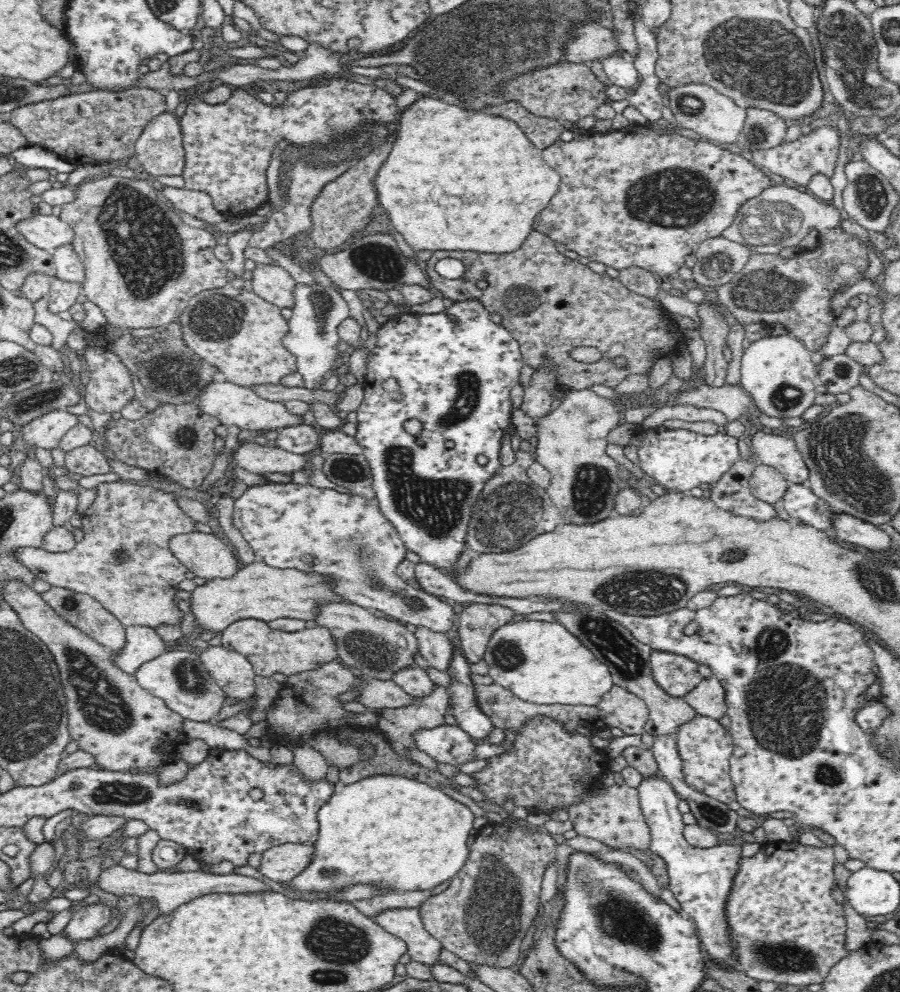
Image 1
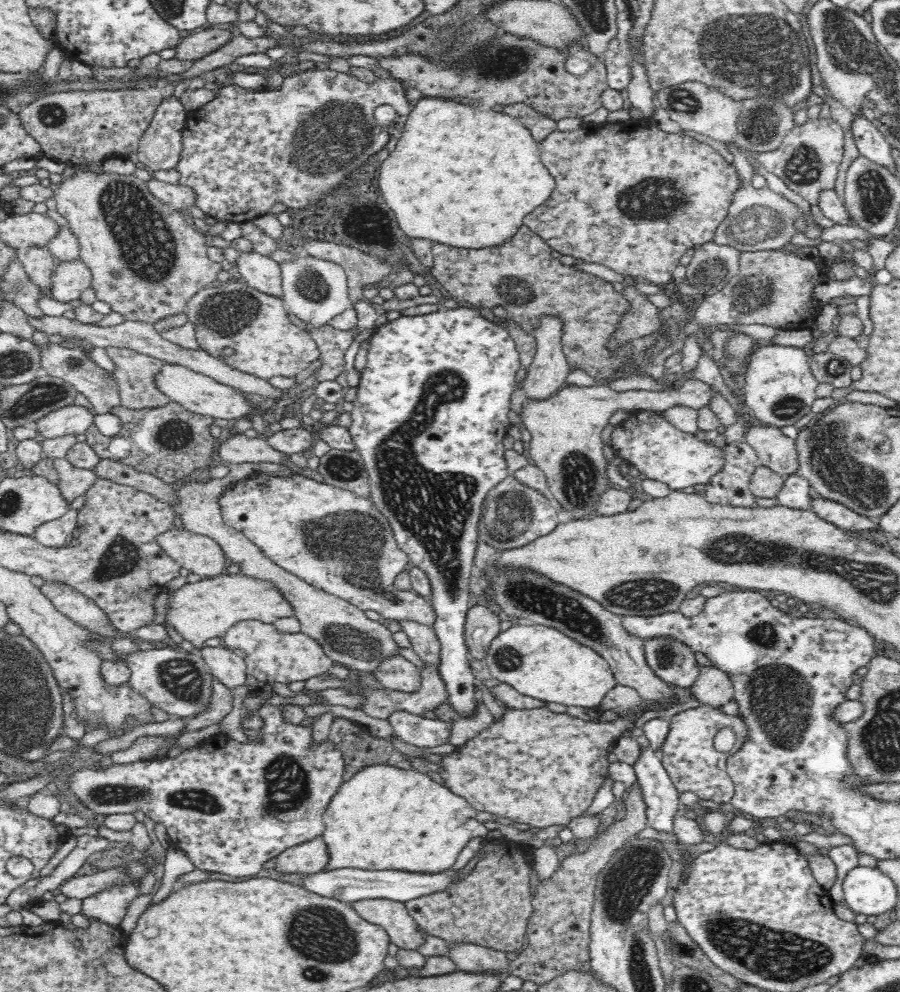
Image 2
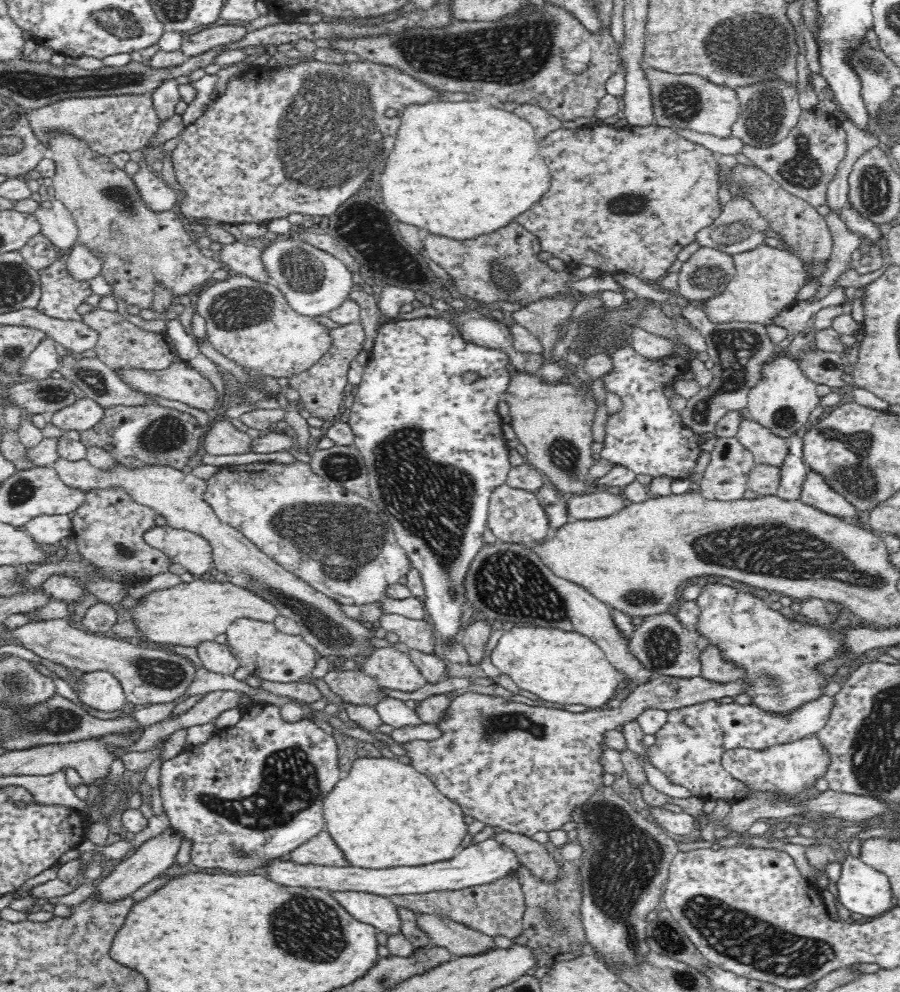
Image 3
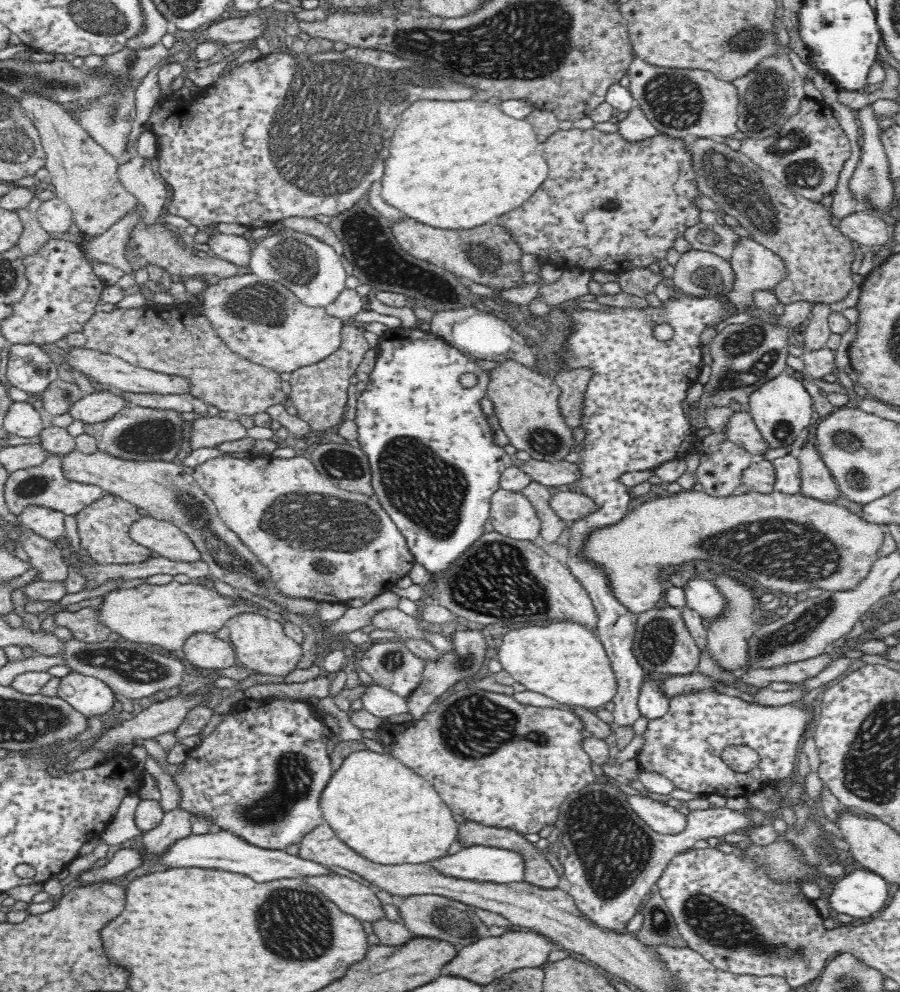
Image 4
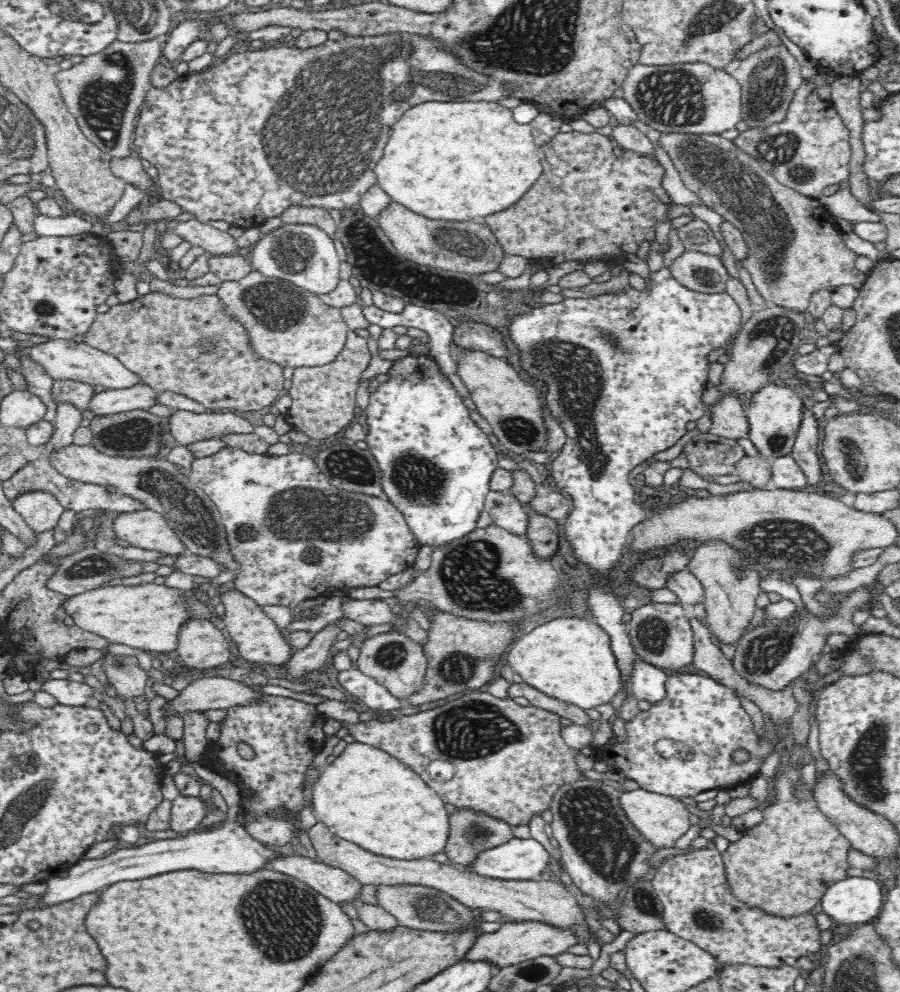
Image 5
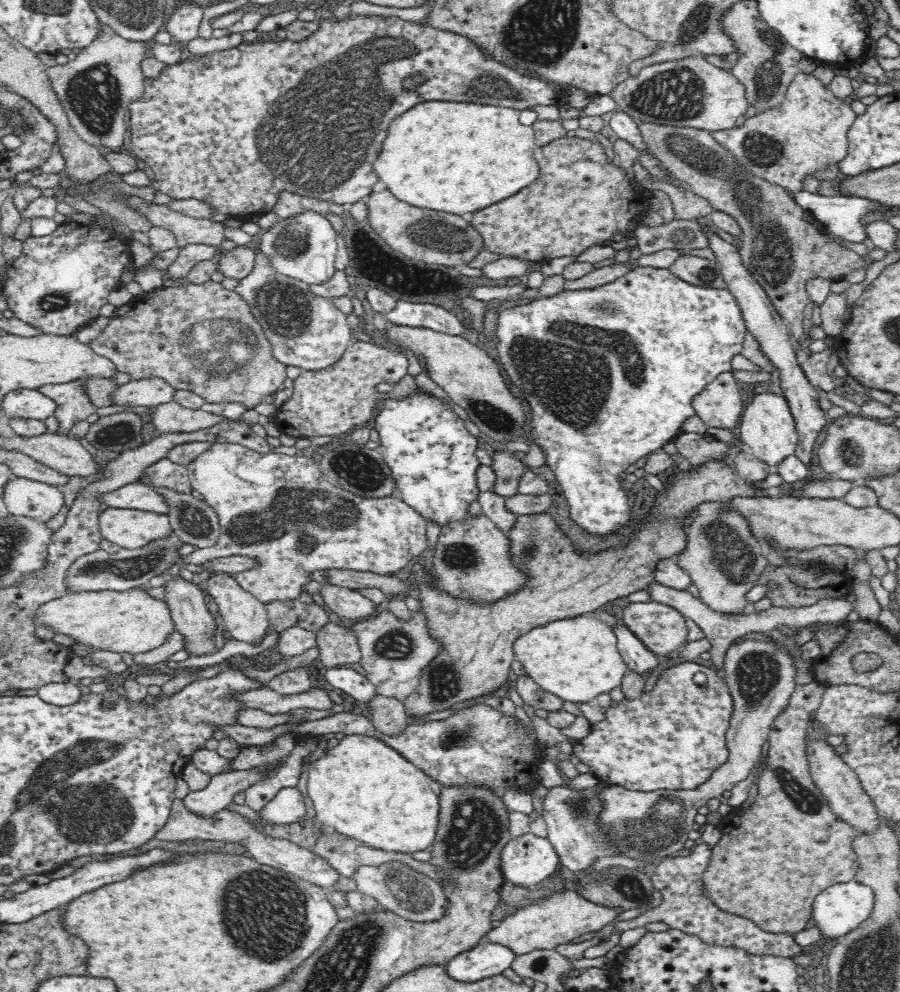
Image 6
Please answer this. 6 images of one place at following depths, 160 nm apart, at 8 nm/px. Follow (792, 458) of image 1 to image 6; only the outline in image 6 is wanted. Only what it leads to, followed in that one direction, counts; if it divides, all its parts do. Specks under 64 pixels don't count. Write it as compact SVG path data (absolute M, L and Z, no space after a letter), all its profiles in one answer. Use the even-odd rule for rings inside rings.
M728 369L720 372L694 398L694 410L708 427L737 431L745 409L739 384Z

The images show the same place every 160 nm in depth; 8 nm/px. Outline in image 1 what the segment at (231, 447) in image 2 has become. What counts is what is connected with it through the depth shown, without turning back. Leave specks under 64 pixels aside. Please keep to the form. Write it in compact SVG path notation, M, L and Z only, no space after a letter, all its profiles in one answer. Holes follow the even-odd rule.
M252 439L240 442L240 446L233 452L233 459L240 468L262 477L276 472L292 476L308 468L304 455L288 452L273 443L261 445Z

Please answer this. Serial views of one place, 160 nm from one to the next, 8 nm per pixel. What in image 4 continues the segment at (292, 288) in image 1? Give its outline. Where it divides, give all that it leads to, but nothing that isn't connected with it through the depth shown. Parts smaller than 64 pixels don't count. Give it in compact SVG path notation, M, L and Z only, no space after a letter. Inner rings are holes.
M215 233L208 238L208 246L215 257L230 262L242 271L249 271L253 245L250 240L232 234Z

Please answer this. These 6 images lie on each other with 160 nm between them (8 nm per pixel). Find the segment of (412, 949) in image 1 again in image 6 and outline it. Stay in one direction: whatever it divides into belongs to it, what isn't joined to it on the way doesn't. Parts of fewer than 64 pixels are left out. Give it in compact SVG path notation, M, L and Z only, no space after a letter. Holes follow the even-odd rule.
M175 797L172 801L169 817L156 831L153 836L158 840L180 841L188 839L208 839L230 842L230 844L242 844L247 850L247 854L259 862L260 864L282 870L292 875L298 875L298 878L325 889L330 893L334 889L334 884L338 884L338 878L342 875L334 868L325 858L318 856L312 849L304 849L303 847L293 843L288 839L279 839L264 835L258 831L256 827L251 826L245 821L242 815L225 807L218 814L210 816L210 818L202 818L194 816L186 810L183 799Z

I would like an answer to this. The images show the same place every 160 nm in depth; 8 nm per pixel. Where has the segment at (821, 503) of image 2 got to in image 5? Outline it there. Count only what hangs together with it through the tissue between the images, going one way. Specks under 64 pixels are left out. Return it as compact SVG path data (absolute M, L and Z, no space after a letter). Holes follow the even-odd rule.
M807 407L804 410L805 420L798 430L795 443L789 454L805 474L807 484L818 486L824 482L822 460L818 454L818 422Z

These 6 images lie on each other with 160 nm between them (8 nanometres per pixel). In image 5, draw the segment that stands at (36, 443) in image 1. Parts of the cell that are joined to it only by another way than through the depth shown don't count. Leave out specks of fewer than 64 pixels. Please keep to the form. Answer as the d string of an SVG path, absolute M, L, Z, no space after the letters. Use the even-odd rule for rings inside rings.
M138 384L132 388L104 390L94 393L87 409L98 416L110 416L136 409L146 410L155 404L157 392L146 384Z

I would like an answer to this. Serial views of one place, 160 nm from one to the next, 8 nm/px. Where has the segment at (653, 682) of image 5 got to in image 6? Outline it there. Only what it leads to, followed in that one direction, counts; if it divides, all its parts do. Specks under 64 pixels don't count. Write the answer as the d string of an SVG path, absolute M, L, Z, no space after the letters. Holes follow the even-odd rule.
M619 624L614 630L617 635L619 654L629 671L633 674L639 674L641 678L646 678L648 674L652 674L659 666L660 659L654 653L650 653L642 645L642 642L630 633L625 624Z

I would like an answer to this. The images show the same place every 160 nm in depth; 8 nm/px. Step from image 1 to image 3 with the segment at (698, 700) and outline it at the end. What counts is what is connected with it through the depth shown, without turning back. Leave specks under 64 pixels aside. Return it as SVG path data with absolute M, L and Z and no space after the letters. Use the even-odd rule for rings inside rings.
M709 646L707 652L701 654L700 676L704 681L714 685L730 685L743 677L742 669L736 669L734 665L724 663L718 649L712 646Z

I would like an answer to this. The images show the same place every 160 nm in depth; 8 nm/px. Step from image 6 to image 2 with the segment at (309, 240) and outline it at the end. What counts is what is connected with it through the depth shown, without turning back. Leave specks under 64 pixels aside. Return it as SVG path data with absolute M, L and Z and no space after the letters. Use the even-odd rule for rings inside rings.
M300 250L291 251L294 253L294 258L280 263L284 292L282 300L286 309L295 314L298 320L304 322L306 326L304 331L312 333L314 329L329 326L338 314L353 308L353 302L348 293L347 274L341 266L333 262L312 258Z

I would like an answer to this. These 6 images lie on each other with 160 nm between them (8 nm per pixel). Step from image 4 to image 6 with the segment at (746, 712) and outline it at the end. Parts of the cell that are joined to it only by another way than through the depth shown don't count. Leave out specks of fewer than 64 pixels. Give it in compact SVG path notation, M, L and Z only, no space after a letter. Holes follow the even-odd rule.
M695 662L680 663L668 670L664 670L658 676L658 680L656 680L654 690L648 694L645 692L642 693L638 701L622 700L606 708L604 720L592 724L592 730L590 730L588 737L574 741L572 751L580 762L591 769L592 775L599 781L610 785L620 785L628 790L642 792L654 792L654 790L696 790L702 784L706 784L710 780L710 776L715 774L716 770L726 765L726 762L729 762L731 750L728 747L728 737L726 737L726 734L728 734L728 728L730 728L730 720L732 720L732 714L734 714L734 706L733 695L730 693L729 687L721 674Z

